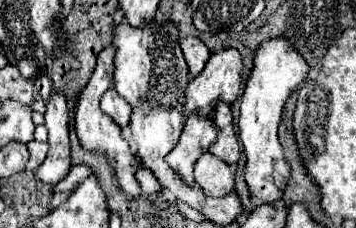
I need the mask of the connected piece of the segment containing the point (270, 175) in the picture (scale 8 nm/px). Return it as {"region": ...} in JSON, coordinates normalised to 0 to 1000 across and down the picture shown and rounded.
{"region":[[[795,162],[744,180],[744,197],[733,197],[733,215],[711,232],[711,303],[688,346],[688,408],[677,425],[677,513],[666,539],[671,610],[694,680],[688,794],[711,855],[711,899],[739,899],[784,873],[817,776],[817,732],[784,627],[784,539],[801,443],[862,346],[862,320],[868,285],[857,285],[857,259]]]}

